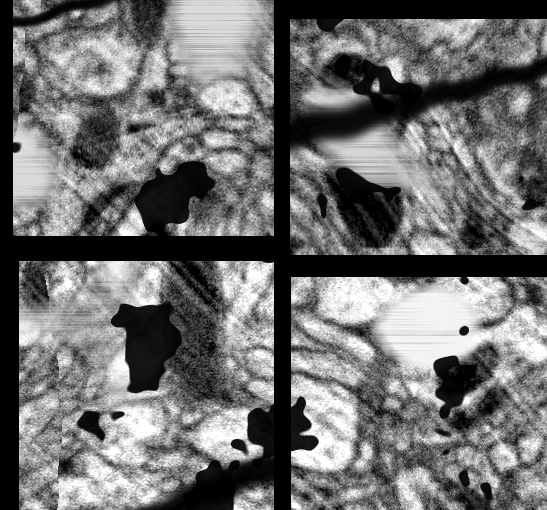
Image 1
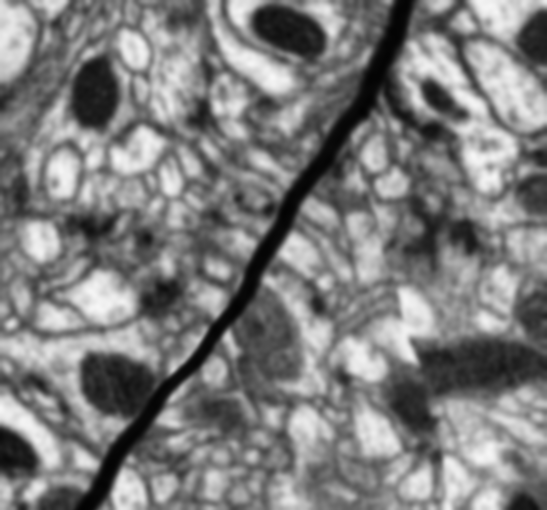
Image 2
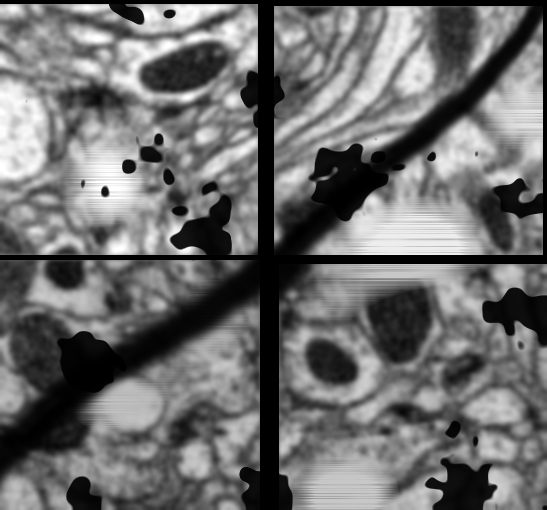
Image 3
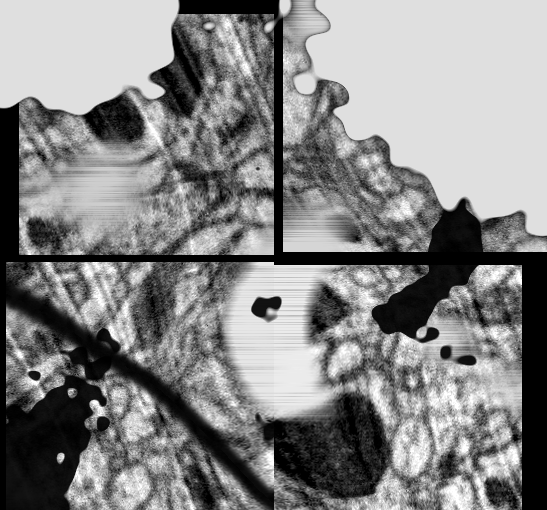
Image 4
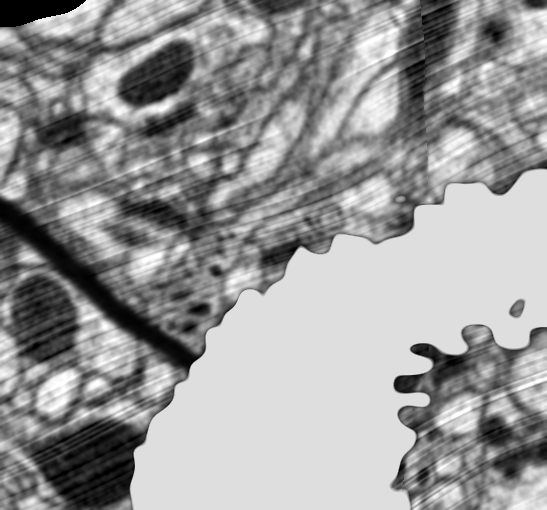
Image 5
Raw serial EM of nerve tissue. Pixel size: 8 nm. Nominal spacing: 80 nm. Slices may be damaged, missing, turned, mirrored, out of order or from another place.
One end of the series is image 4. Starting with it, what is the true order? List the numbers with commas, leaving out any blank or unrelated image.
4, 3, 5, 1, 2

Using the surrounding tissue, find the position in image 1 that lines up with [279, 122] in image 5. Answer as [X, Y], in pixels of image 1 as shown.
[36, 403]

